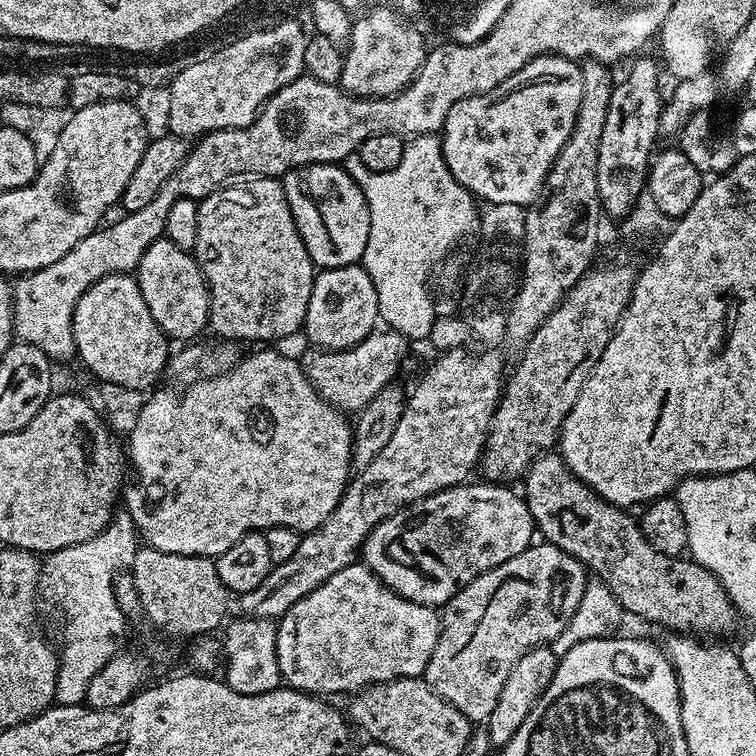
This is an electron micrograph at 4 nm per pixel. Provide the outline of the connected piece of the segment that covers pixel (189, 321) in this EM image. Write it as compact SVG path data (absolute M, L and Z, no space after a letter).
M167 238L158 239L146 250L146 254L142 254L142 262L136 267L134 275L154 322L158 322L165 336L173 341L192 342L200 331L208 328L208 283L204 281L192 252L178 250L178 246Z

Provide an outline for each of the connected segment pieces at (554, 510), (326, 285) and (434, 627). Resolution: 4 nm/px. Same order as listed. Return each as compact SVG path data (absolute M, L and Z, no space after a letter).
M559 451L540 453L524 473L523 484L522 495L528 501L528 509L536 523L537 533L547 543L558 546L566 554L578 558L578 562L582 562L595 579L601 580L612 591L614 598L618 598L629 617L641 616L652 624L672 628L668 630L675 633L695 634L700 638L724 638L727 632L735 630L736 620L738 621L736 607L730 602L722 582L718 582L715 574L691 558L667 556L659 550L654 550L654 546L646 542L637 517L625 509L608 504L593 488L583 484L566 466Z
M363 263L321 268L317 271L302 329L303 335L308 335L309 345L329 352L342 352L377 331L379 320L378 290L374 290L374 282L370 274L366 274Z
M351 564L346 566L346 570L338 570L334 578L326 578L326 582L306 594L306 598L294 602L294 606L290 606L287 614L276 624L277 660L283 683L300 692L313 694L355 694L369 684L407 676L423 677L430 654L434 654L434 646L438 646L441 623L442 616L437 609L402 598L387 588L367 564Z

